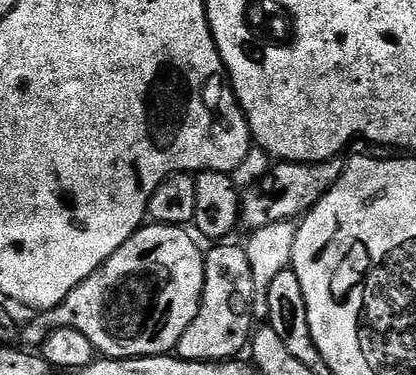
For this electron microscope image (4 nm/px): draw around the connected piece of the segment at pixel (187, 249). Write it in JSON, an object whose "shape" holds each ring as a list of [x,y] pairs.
{"shape":[[[144,224],[139,231],[93,276],[81,280],[69,296],[65,296],[62,306],[45,310],[34,315],[32,322],[22,323],[17,338],[24,347],[39,348],[57,327],[65,330],[76,330],[86,336],[95,345],[100,355],[108,358],[136,358],[137,356],[153,356],[154,354],[170,354],[176,349],[185,336],[185,328],[193,324],[193,316],[197,316],[197,308],[201,304],[203,291],[204,251],[187,235],[188,231],[181,226],[161,226]]]}

